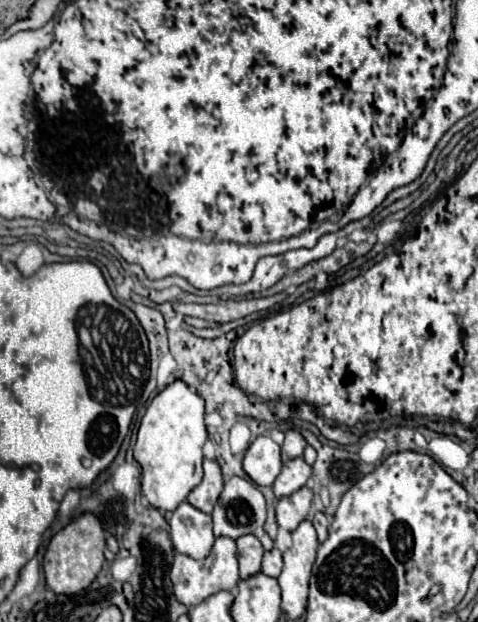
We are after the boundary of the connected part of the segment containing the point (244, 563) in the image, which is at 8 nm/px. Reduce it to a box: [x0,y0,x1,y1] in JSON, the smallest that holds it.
[237,535,263,579]

